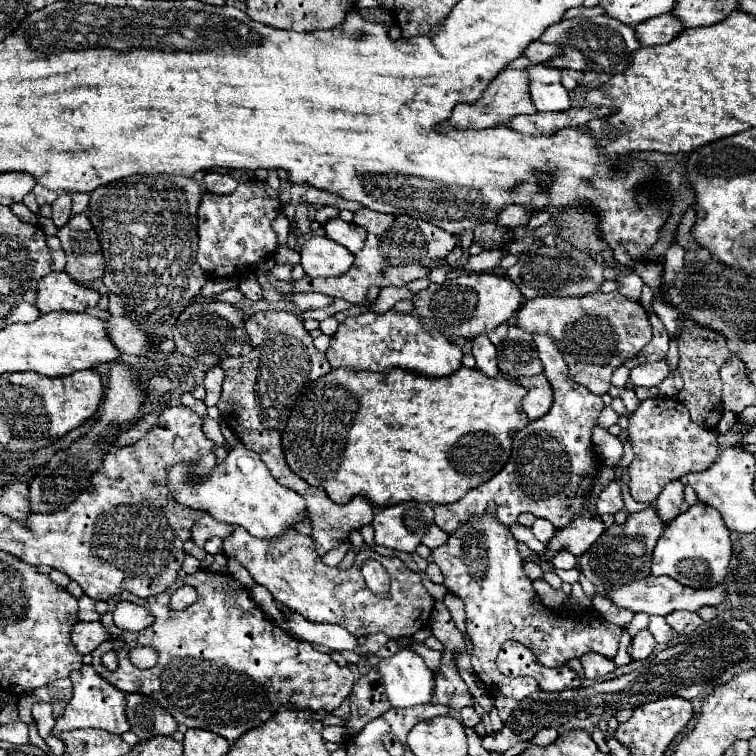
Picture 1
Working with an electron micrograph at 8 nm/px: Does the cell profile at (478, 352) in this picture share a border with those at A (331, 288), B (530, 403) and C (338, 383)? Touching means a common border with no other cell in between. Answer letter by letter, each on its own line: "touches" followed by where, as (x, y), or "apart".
A: apart
B: apart
C: touches (485, 374)

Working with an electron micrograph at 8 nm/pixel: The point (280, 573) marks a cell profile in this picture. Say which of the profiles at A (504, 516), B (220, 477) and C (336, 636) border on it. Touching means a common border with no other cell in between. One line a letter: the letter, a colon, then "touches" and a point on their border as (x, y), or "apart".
A: apart
B: touches (260, 537)
C: touches (326, 623)

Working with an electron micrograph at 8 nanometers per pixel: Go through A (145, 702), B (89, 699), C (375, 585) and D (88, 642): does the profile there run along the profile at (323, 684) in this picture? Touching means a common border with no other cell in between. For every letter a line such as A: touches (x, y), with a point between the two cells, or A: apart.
A: touches (157, 703)
B: touches (105, 679)
C: apart
D: touches (106, 639)

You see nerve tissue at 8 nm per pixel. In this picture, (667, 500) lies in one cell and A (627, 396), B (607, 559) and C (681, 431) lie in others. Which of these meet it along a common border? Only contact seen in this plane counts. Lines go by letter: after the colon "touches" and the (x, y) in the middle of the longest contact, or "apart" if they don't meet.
A: apart
B: touches (659, 516)
C: touches (664, 487)

